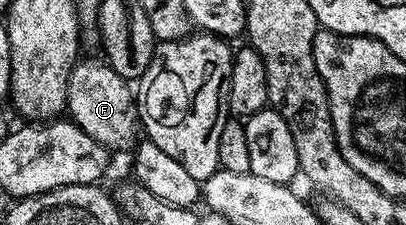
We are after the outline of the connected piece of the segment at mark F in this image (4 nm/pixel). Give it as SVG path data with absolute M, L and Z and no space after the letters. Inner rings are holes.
M85 60L73 65L67 86L67 112L73 123L83 129L95 142L110 150L132 149L139 140L139 104L130 81L125 80L111 66L97 60Z

